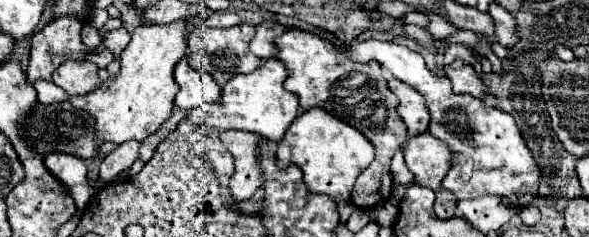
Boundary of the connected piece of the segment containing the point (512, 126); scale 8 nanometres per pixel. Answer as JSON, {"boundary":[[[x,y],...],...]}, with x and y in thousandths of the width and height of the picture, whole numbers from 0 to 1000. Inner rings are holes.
{"boundary":[[[606,173],[589,207],[603,257],[637,249],[677,342],[722,401],[732,477],[728,561],[766,629],[766,713],[752,755],[752,789],[762,797],[776,840],[844,823],[871,873],[891,873],[912,831],[919,713],[888,595],[871,485],[861,485],[840,451],[827,451],[817,418],[800,401],[772,401],[759,325],[745,325],[728,300],[718,241],[684,190],[664,173]]]}

